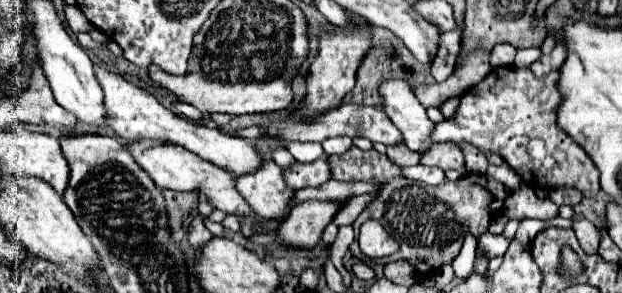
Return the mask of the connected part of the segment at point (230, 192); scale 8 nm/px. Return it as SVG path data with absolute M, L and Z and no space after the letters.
M139 141L139 143L131 143L127 149L133 153L135 161L141 165L141 169L151 175L151 179L155 181L155 185L159 189L171 189L171 191L183 191L183 193L193 191L199 197L205 197L209 201L209 205L213 205L213 209L221 209L227 215L229 213L237 215L241 219L241 235L243 237L253 237L257 233L259 225L269 233L277 231L279 221L259 217L249 207L249 203L241 197L241 193L235 187L235 179L229 173L225 173L223 169L217 169L217 165L197 157L195 153L187 151L185 147L165 143L165 141Z

